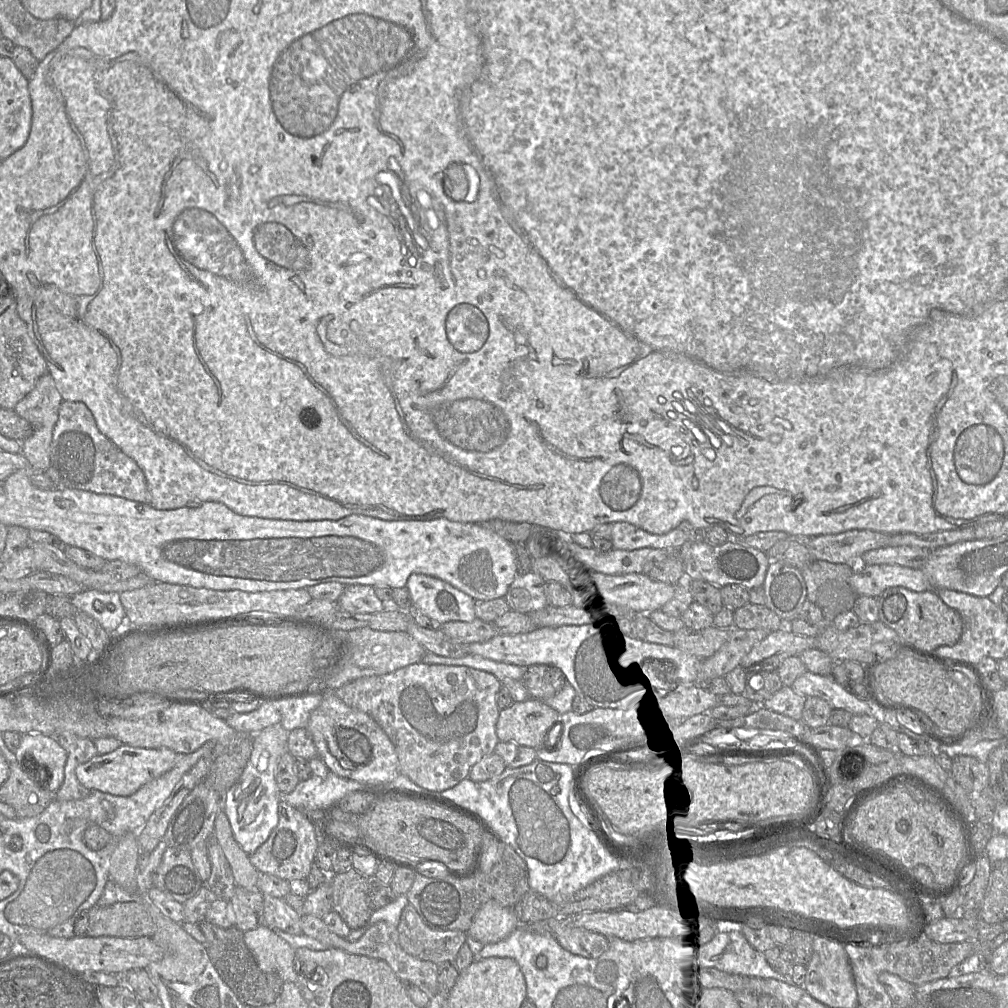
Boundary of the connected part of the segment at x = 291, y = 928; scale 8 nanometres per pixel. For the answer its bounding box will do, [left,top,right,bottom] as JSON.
[263,895,303,935]

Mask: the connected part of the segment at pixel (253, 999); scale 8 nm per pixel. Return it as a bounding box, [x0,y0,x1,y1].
[199,920,284,1007]

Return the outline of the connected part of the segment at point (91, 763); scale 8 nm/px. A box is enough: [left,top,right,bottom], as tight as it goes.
[76,744,183,797]

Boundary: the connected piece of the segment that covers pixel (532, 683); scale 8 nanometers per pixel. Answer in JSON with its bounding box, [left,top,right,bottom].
[522,664,569,701]

